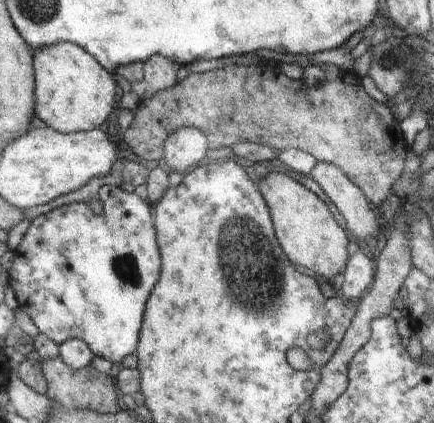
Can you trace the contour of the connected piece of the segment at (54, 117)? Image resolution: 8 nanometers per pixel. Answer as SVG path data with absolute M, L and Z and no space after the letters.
M62 42L37 49L34 54L37 91L35 117L61 134L87 132L101 127L115 107L117 83L109 71L81 46Z

